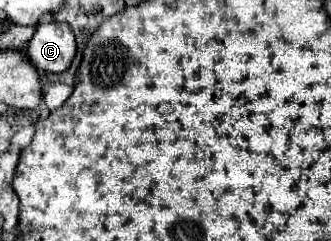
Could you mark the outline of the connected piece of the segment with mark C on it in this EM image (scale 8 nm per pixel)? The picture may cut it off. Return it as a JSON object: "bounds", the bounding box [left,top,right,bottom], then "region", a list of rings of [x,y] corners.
{"bounds":[23,22,75,72],"region":[[[43,22],[23,50],[23,56],[39,72],[65,72],[71,66],[75,48],[75,36],[67,24]]]}

